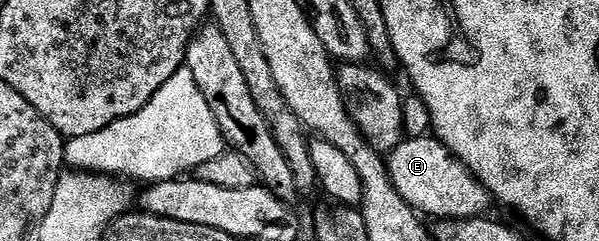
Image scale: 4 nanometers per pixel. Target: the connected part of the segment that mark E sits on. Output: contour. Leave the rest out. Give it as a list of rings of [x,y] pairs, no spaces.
[[[434,135],[425,137],[407,137],[393,152],[386,154],[387,174],[397,189],[397,195],[409,203],[416,213],[439,217],[443,221],[470,221],[472,217],[482,217],[493,205],[493,198],[487,189],[471,174],[461,162],[445,148]]]

